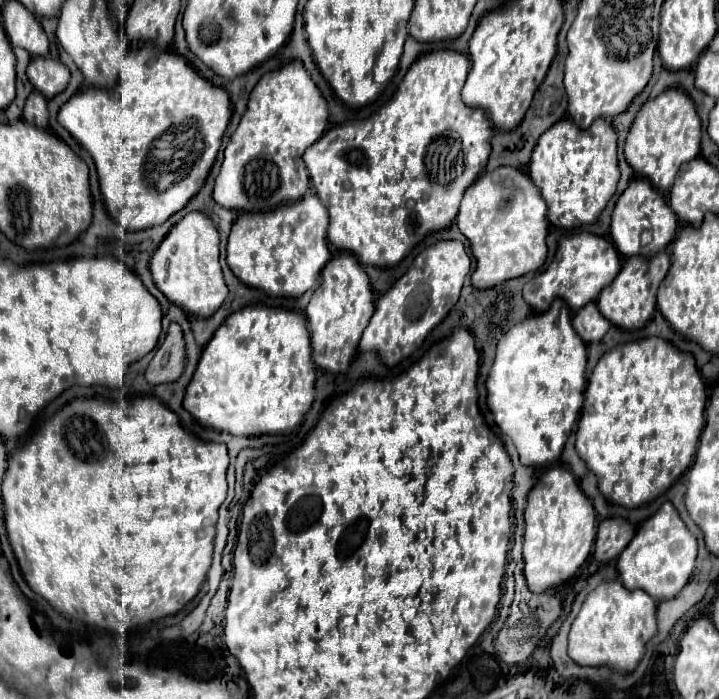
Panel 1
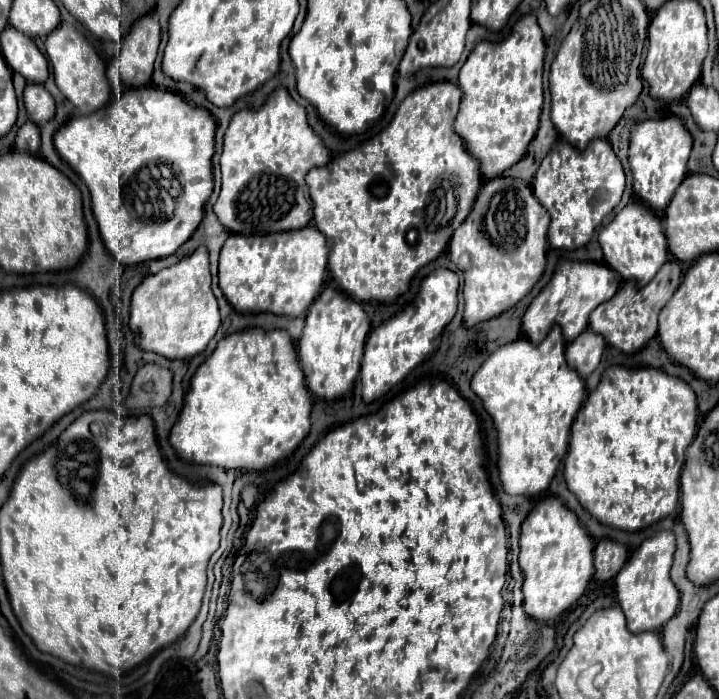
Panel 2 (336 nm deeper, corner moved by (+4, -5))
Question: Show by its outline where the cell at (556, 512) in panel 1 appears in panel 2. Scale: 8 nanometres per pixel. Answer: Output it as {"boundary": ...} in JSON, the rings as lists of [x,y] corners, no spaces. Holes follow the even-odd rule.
{"boundary":[[[546,497],[534,505],[530,515],[522,523],[522,535],[520,535],[520,567],[524,573],[524,611],[532,619],[552,621],[558,615],[562,615],[566,609],[570,609],[586,591],[590,577],[594,575],[592,565],[592,551],[594,541],[590,535],[582,529],[578,523],[578,517],[558,499],[558,497]]]}

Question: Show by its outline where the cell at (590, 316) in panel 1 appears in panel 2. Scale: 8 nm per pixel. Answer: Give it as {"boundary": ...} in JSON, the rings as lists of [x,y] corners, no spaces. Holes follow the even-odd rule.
{"boundary":[[[586,329],[572,343],[566,345],[566,361],[582,379],[586,379],[600,363],[604,353],[604,339],[594,331]]]}

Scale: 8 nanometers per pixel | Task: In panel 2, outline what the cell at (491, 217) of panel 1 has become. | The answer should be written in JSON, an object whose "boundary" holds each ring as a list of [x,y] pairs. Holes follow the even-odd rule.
{"boundary":[[[496,177],[484,183],[466,221],[454,231],[448,257],[464,273],[464,315],[466,329],[498,317],[524,299],[546,267],[546,231],[550,217],[532,189],[512,177]]]}

